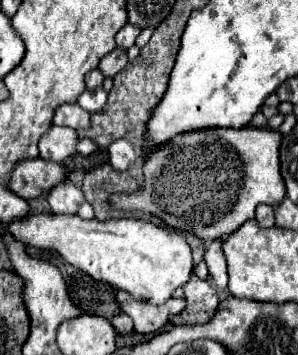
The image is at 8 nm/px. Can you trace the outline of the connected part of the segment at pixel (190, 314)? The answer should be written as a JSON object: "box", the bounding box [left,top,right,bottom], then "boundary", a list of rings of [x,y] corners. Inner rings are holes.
{"box":[170,274,220,326],"boundary":[[[194,274],[182,288],[184,288],[188,306],[178,316],[172,316],[170,322],[176,326],[196,326],[196,324],[206,324],[208,320],[212,320],[220,304],[218,290],[210,282],[200,280]]]}

